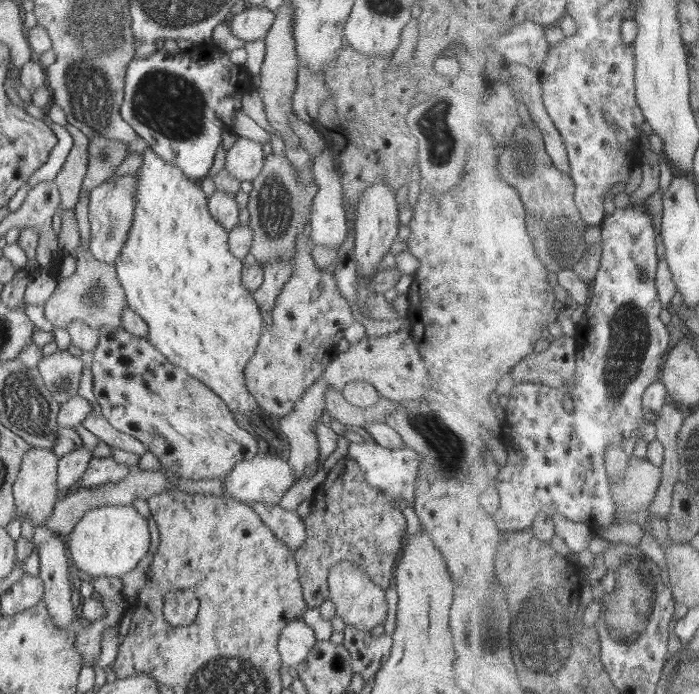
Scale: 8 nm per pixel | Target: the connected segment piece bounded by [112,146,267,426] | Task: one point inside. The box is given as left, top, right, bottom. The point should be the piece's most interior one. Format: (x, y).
(176, 270)

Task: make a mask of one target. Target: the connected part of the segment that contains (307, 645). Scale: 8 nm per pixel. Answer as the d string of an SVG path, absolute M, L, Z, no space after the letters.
M302 618L288 622L277 642L282 667L287 669L300 664L308 656L316 641L314 631Z

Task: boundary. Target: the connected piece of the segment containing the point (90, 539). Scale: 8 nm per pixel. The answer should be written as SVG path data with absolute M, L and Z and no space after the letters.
M99 504L94 509L83 510L82 518L80 521L72 528L72 532L68 534L66 538L66 546L69 552L69 558L71 564L76 564L76 566L82 570L82 572L86 572L87 574L91 575L92 577L120 577L123 574L126 574L127 572L130 572L131 570L134 570L136 568L136 565L144 556L146 556L146 553L149 552L149 550L153 547L153 537L150 531L148 530L148 521L147 518L143 518L136 509L133 508L132 505L101 505Z

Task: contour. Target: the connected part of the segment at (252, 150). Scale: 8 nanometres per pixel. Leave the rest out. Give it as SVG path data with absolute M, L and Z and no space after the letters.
M239 137L226 151L225 170L239 182L253 181L265 163L262 145L246 137Z

